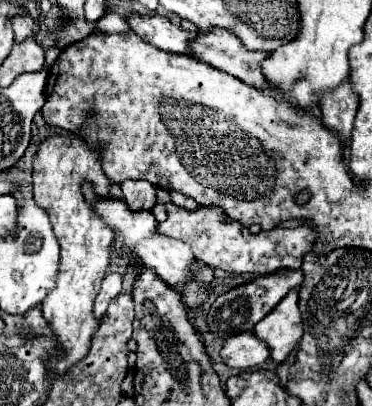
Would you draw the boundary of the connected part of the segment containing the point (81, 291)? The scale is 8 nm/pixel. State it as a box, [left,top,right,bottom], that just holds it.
[32,133,116,377]

